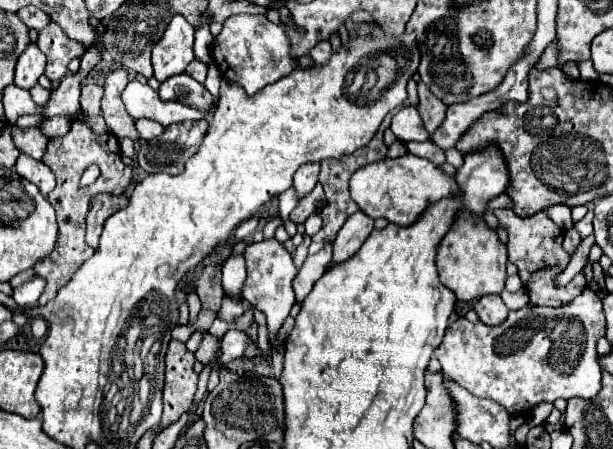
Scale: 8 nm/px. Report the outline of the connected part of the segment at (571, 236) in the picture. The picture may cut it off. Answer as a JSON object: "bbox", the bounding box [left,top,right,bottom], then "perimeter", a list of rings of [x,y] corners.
{"bbox":[564,229,582,257],"perimeter":[[[576,229],[566,231],[566,237],[564,237],[564,249],[570,253],[570,257],[576,253],[576,249],[578,249],[580,241],[582,241],[582,237],[578,235],[578,231],[576,231]]]}

